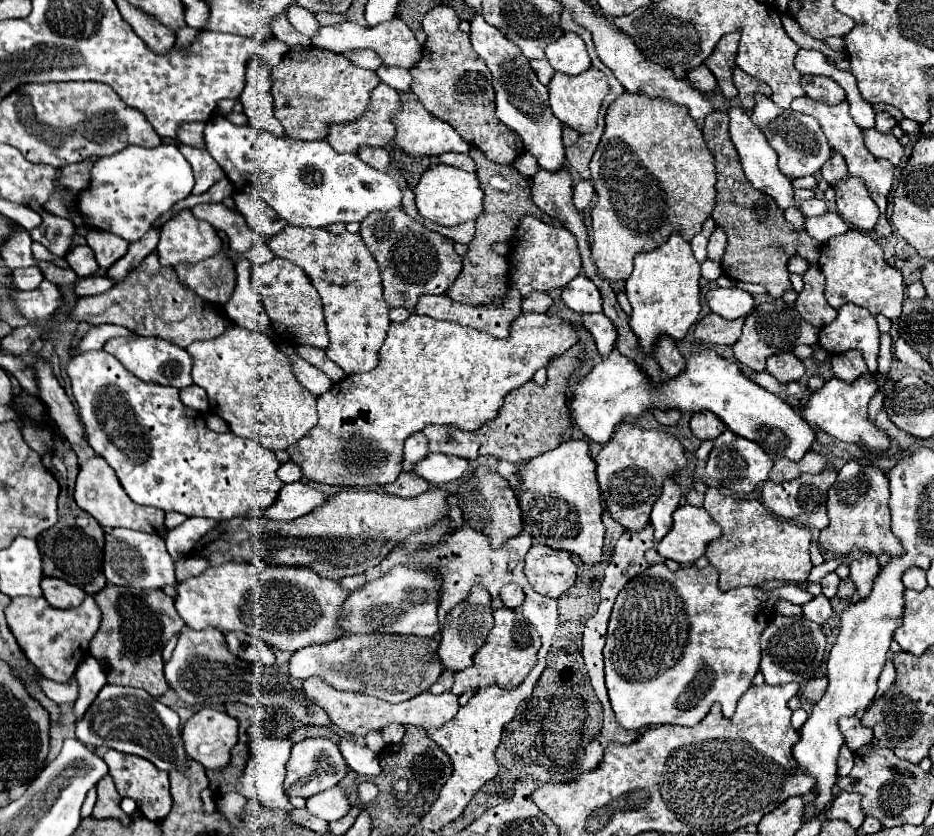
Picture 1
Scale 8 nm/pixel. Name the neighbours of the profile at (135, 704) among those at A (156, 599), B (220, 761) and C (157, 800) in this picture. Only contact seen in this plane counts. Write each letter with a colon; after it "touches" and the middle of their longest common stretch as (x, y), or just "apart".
A: touches (133, 687)
B: touches (184, 743)
C: touches (138, 756)

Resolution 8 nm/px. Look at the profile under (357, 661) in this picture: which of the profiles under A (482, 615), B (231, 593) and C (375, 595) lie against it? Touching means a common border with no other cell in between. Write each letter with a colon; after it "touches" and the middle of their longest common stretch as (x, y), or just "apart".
A: touches (438, 655)
B: touches (318, 643)
C: touches (389, 633)

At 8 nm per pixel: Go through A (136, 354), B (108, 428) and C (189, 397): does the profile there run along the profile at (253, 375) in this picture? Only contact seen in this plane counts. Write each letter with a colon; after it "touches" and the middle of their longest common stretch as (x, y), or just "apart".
A: touches (192, 364)
B: touches (254, 440)
C: touches (205, 393)

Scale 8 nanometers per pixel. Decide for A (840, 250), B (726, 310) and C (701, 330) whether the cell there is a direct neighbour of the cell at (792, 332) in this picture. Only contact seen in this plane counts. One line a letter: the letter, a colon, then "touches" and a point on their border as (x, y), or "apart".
A: apart
B: touches (749, 312)
C: touches (740, 333)

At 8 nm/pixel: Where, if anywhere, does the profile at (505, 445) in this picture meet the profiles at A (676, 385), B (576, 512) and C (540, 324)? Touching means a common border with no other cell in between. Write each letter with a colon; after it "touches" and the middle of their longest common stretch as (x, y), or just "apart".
A: touches (568, 413)
B: touches (542, 453)
C: touches (482, 425)

